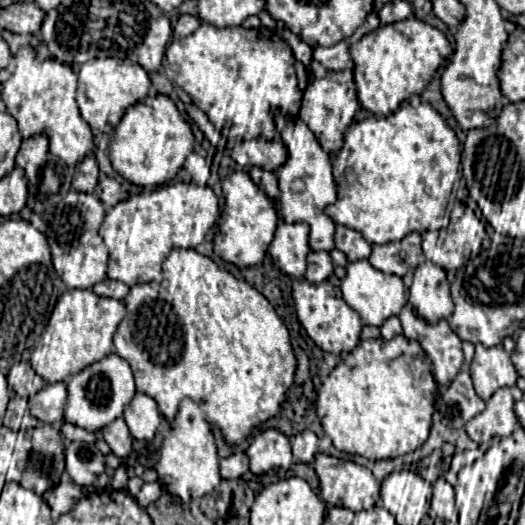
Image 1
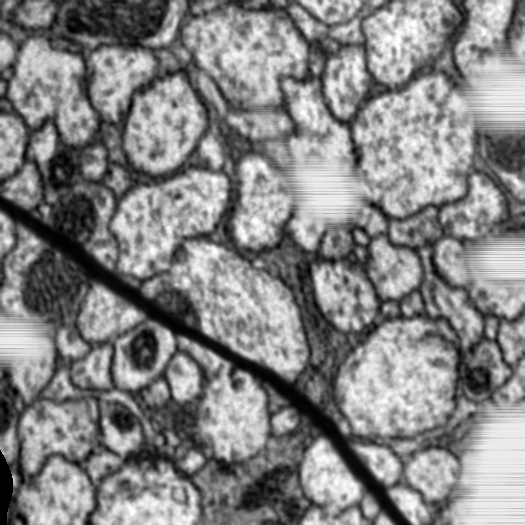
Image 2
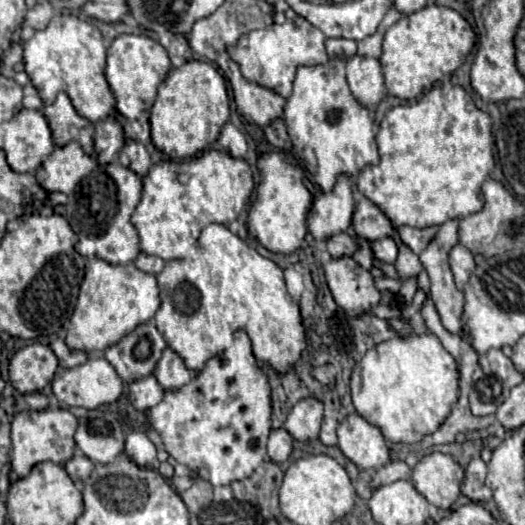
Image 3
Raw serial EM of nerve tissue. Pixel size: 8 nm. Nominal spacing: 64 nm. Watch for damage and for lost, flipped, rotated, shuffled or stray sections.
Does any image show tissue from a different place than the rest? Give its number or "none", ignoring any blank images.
none

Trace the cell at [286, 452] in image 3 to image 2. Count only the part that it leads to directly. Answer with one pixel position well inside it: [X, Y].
[285, 422]

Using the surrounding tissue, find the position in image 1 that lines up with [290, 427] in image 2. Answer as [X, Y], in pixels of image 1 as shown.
[242, 471]

